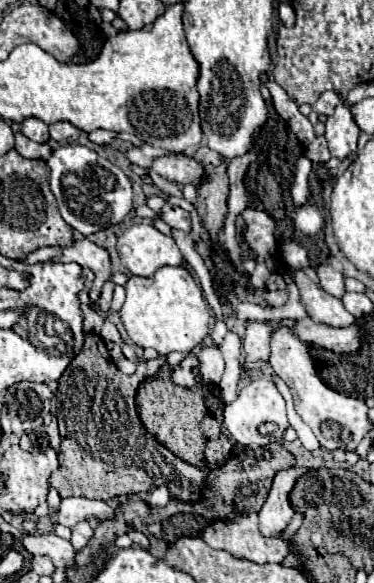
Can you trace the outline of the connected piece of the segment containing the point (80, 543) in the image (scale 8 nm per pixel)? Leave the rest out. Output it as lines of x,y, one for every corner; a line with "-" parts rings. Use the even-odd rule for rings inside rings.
87,521
77,523
77,525
73,527
73,537
71,537
73,549
75,549
75,551
81,551
81,549
89,543
91,537
93,537
93,529
89,527
89,523
87,523

